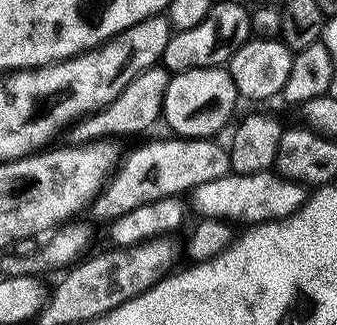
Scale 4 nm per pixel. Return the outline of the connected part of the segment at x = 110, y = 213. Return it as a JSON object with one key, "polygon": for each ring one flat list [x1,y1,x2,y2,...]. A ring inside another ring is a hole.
{"polygon":[[168,137,157,139,137,147,129,156,118,162,101,192,91,204,91,211,104,221,112,221,123,213,131,213,144,203,154,203,157,199,172,199,183,195,194,187,217,181,219,177,230,174,229,152,226,144,216,143,216,138,183,139]]}

